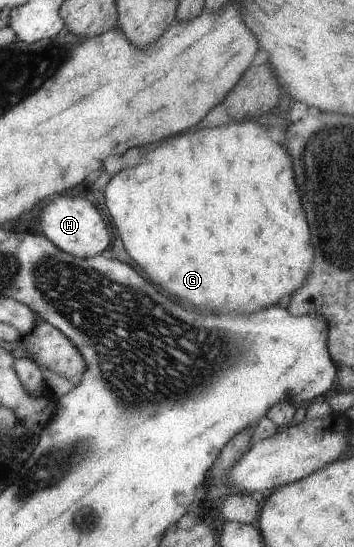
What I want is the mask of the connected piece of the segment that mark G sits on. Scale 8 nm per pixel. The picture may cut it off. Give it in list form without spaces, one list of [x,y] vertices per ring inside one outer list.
[[[246,118],[240,120],[240,123],[226,123],[214,129],[198,129],[194,133],[180,135],[152,149],[150,153],[144,155],[144,163],[132,169],[122,169],[108,181],[104,188],[104,205],[112,217],[126,253],[144,271],[146,279],[150,279],[154,285],[162,285],[162,289],[168,291],[172,297],[192,303],[202,313],[230,313],[230,311],[252,313],[262,307],[274,305],[284,295],[291,296],[307,280],[313,266],[314,253],[310,245],[308,225],[306,225],[306,217],[304,217],[292,175],[294,173],[292,173],[288,153],[278,143],[268,138],[268,130]]]

